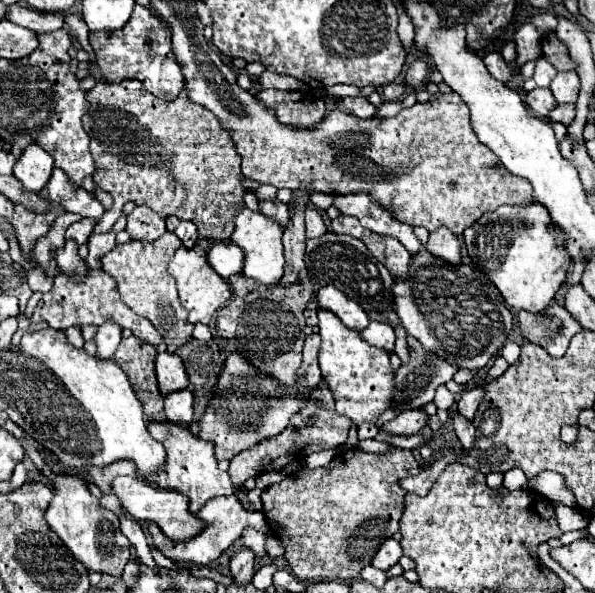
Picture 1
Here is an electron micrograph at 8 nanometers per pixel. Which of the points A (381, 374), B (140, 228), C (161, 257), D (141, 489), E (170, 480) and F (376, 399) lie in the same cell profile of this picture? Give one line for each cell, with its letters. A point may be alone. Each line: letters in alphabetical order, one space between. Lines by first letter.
A F
B
C
D
E

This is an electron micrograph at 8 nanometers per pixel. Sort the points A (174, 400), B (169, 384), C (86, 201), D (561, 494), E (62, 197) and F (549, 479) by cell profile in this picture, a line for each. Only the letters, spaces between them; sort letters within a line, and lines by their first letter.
A
B
C E
D F

